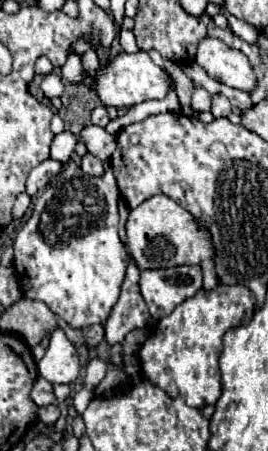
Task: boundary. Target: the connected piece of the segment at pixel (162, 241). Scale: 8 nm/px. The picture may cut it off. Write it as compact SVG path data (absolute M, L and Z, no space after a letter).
M165 194L151 196L141 206L133 208L127 220L127 248L139 268L167 268L167 266L201 266L203 286L213 288L219 282L215 272L215 252L209 230L201 228L197 218Z

